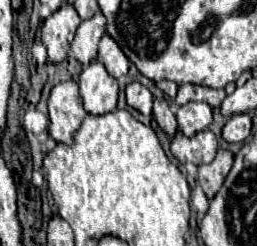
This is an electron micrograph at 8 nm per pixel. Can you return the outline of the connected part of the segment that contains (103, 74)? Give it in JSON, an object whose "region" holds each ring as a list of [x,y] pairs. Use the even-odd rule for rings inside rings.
{"region":[[[93,60],[87,68],[83,68],[79,76],[79,88],[83,106],[89,114],[97,116],[117,108],[119,84],[99,60]]]}

